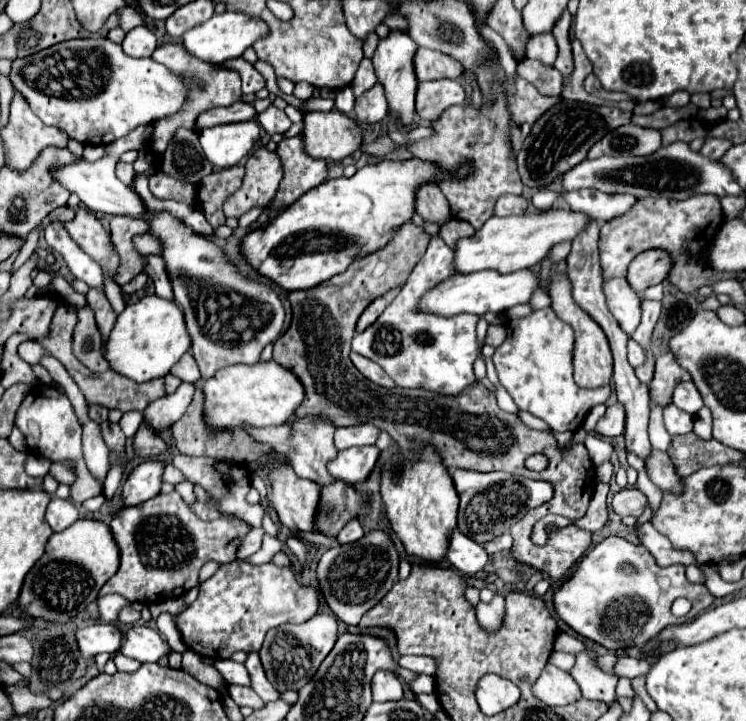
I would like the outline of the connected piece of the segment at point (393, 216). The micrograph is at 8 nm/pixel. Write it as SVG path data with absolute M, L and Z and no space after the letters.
M411 158L405 162L383 160L379 164L363 166L351 178L341 176L335 180L327 180L303 194L295 204L275 216L267 226L259 226L245 234L245 238L241 238L239 250L257 274L273 280L277 286L289 292L313 288L329 280L331 276L345 272L353 260L383 248L391 240L393 230L399 230L401 224L411 220L415 212L417 186L423 182L439 182L439 178L443 178L443 172L437 170L437 166L433 166L431 162L423 162L419 158Z

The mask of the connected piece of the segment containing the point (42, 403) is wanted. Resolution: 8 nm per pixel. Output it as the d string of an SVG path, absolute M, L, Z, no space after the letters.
M33 386L31 392L25 396L21 408L17 410L15 426L21 430L21 434L27 440L27 448L39 452L41 456L49 458L51 462L61 462L61 460L71 460L75 462L77 478L83 478L83 484L73 484L71 486L71 500L73 502L85 502L87 498L93 498L103 492L103 484L95 480L85 462L83 462L83 452L81 452L81 426L79 420L75 418L75 410L65 394L55 390L53 386Z

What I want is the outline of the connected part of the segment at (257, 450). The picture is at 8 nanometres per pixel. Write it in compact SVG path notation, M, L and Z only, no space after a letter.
M197 386L195 396L187 408L187 412L183 414L183 418L179 422L173 424L171 434L175 438L177 450L183 454L191 454L191 456L213 456L219 460L227 460L227 462L239 462L239 464L247 464L247 462L257 462L261 460L267 452L271 452L269 444L259 444L255 442L251 436L247 436L243 430L225 430L223 436L217 436L217 432L209 432L211 428L207 426L207 422L203 422L203 390Z

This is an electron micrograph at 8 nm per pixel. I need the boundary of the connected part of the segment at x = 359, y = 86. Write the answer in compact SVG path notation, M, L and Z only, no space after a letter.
M363 58L363 60L361 60L361 64L359 64L359 70L357 70L357 76L355 76L353 84L351 84L353 94L359 98L363 92L367 92L369 88L373 88L373 84L375 84L375 82L377 82L377 78L375 78L373 64L371 64L371 60L369 60L369 58Z

